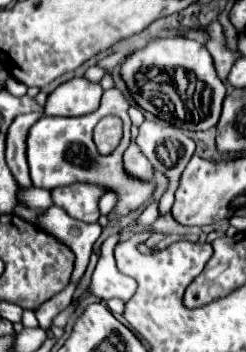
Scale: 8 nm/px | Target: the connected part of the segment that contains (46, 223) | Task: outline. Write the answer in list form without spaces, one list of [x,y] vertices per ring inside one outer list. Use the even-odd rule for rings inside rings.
[[[58,206],[46,208],[38,216],[38,224],[40,224],[40,228],[44,228],[52,236],[56,236],[60,242],[64,242],[72,248],[72,252],[76,254],[76,266],[74,266],[72,274],[82,278],[82,274],[88,266],[90,254],[92,254],[92,246],[102,232],[100,224],[96,224],[96,222],[84,224],[82,220],[68,216],[68,212],[64,212]]]

